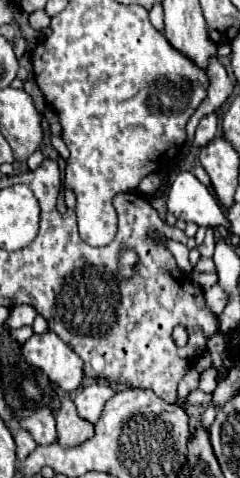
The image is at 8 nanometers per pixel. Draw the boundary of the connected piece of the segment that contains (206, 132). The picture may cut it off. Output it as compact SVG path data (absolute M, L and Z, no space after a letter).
M212 112L200 120L200 124L196 128L196 136L194 136L194 146L198 146L198 148L206 146L210 140L214 140L216 130L218 130L218 114Z

